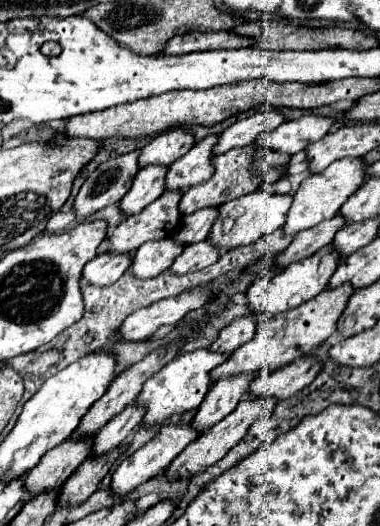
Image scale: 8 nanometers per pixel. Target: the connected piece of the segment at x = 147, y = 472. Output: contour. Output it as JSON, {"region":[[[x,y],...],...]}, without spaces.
{"region":[[[164,424],[160,428],[160,432],[146,444],[142,446],[140,450],[136,450],[132,456],[128,456],[124,462],[118,464],[118,468],[114,470],[112,474],[112,494],[122,498],[126,494],[130,494],[134,488],[138,488],[140,484],[144,484],[146,480],[158,476],[162,470],[168,468],[168,464],[190,444],[198,438],[198,432],[194,432],[190,428],[190,424],[184,424],[184,426],[176,426],[176,424]]]}

